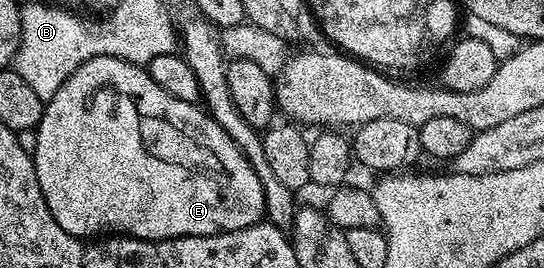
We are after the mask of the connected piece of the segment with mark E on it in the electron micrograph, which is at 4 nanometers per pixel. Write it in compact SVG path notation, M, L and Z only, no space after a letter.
M96 57L74 69L64 80L62 87L58 87L58 91L46 102L42 119L34 130L34 160L38 187L42 187L46 207L50 207L50 215L58 219L58 227L81 239L96 239L101 235L123 235L136 237L139 241L165 241L171 237L209 237L219 233L233 233L251 225L261 224L265 216L263 187L254 167L248 162L247 155L199 104L174 99L174 95L166 92L163 84L157 78L155 81L148 71L147 68L134 65L122 58Z

